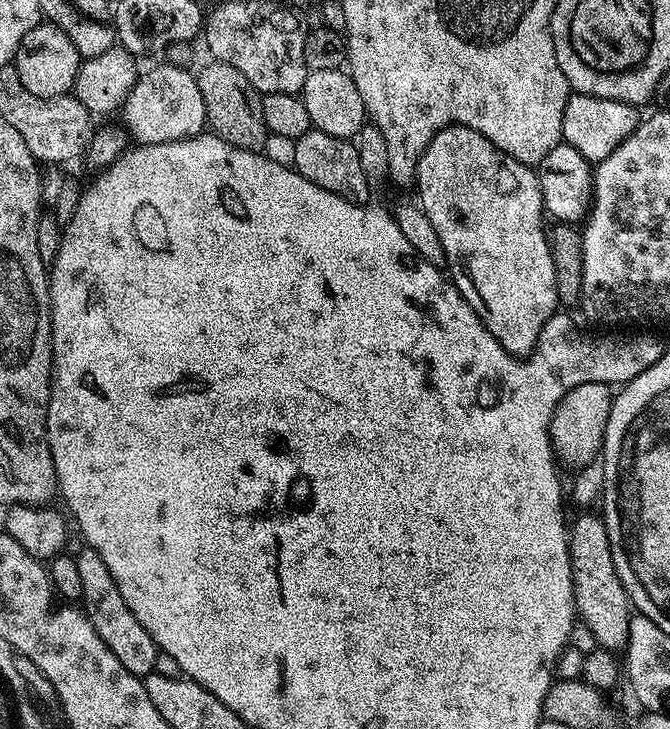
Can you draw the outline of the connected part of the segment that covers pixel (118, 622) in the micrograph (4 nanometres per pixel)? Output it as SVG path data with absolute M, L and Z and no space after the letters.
M81 547L81 552L75 553L78 574L82 577L82 611L87 616L90 626L98 630L98 638L110 646L110 654L130 670L130 674L138 677L146 677L156 671L154 658L158 651L154 638L146 634L146 626L130 614L130 606L126 606L126 601L122 594L118 594L118 586L114 578L110 578L110 570L106 570L106 562L93 548Z

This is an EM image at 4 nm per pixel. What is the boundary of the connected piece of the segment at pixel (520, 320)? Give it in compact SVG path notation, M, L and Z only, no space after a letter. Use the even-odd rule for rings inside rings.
M451 124L426 146L416 167L414 188L420 191L419 207L424 209L430 226L434 226L442 241L448 259L446 272L460 291L460 297L479 314L486 330L494 334L511 356L531 356L546 322L558 311L552 247L548 244L546 224L544 228L546 213L539 175L529 165L498 150L478 130Z

